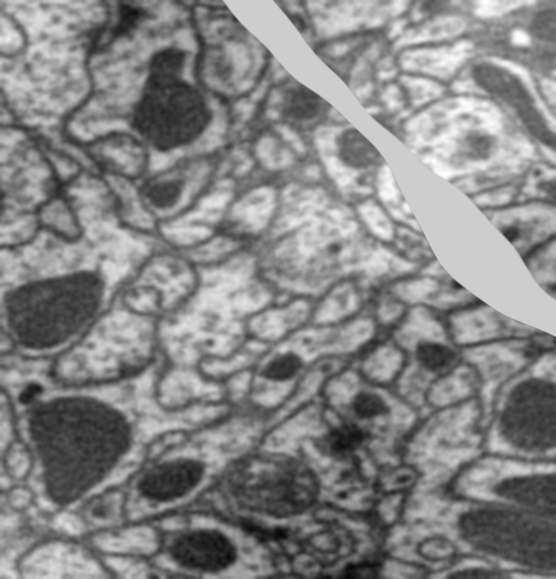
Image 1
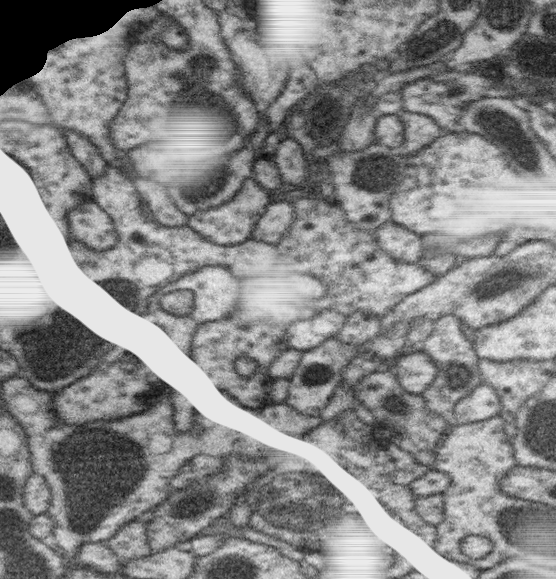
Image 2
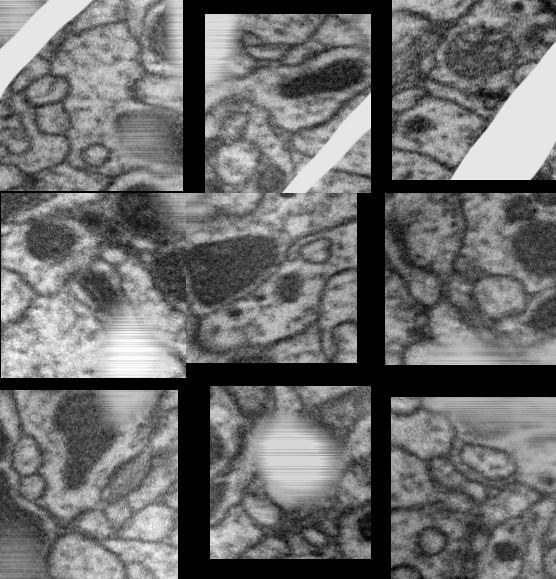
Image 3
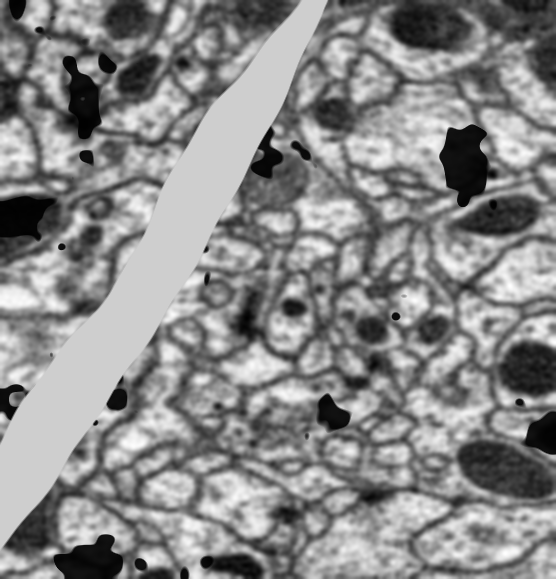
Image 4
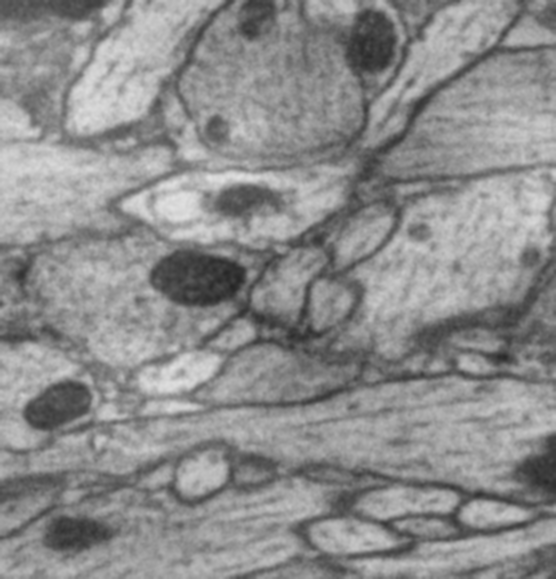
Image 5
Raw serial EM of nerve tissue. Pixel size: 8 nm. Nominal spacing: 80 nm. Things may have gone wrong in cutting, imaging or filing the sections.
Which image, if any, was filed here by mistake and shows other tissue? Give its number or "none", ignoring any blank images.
5

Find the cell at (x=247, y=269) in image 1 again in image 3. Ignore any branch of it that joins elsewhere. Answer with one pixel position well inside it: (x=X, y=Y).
(x=397, y=538)

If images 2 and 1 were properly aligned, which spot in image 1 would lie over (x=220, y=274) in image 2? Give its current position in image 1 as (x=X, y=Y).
(x=181, y=272)

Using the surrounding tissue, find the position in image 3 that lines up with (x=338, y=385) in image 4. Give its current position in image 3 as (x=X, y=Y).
(x=528, y=7)

